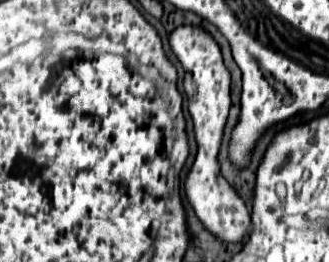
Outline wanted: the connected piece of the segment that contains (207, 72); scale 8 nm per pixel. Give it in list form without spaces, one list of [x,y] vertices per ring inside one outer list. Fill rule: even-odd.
[[[191,25],[177,27],[169,35],[169,45],[185,71],[183,87],[189,97],[189,113],[193,119],[193,133],[195,133],[195,141],[197,141],[195,163],[189,169],[187,179],[185,179],[187,201],[193,207],[197,219],[203,223],[203,227],[209,233],[213,233],[223,243],[239,243],[251,225],[251,215],[249,215],[243,199],[221,177],[219,165],[217,165],[217,153],[219,153],[219,145],[221,145],[221,137],[223,137],[223,127],[225,127],[229,107],[231,107],[229,71],[223,65],[221,51],[219,51],[217,43],[213,41],[213,37],[199,27],[191,27]]]

